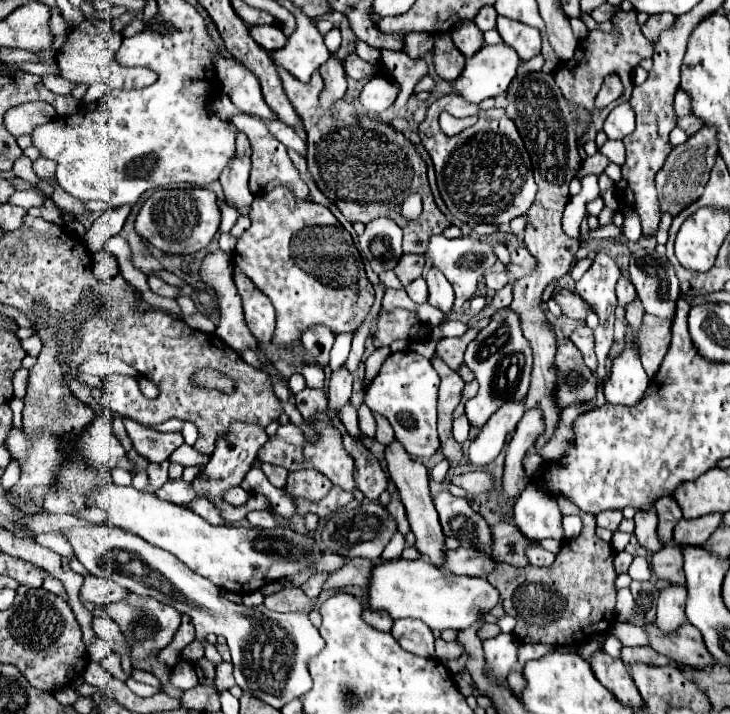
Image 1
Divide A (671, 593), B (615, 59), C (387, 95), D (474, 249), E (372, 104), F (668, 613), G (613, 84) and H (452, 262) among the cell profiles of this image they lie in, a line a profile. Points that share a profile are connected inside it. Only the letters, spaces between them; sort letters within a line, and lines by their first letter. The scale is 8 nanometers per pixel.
A F
B
C E
D H
G

